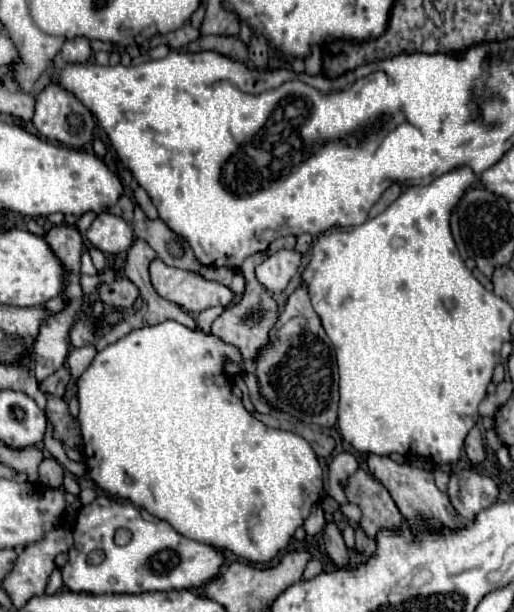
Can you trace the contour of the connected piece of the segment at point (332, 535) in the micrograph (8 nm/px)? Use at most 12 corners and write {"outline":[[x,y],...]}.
{"outline":[[334,522],[324,528],[324,548],[336,568],[348,568],[348,548]]}

